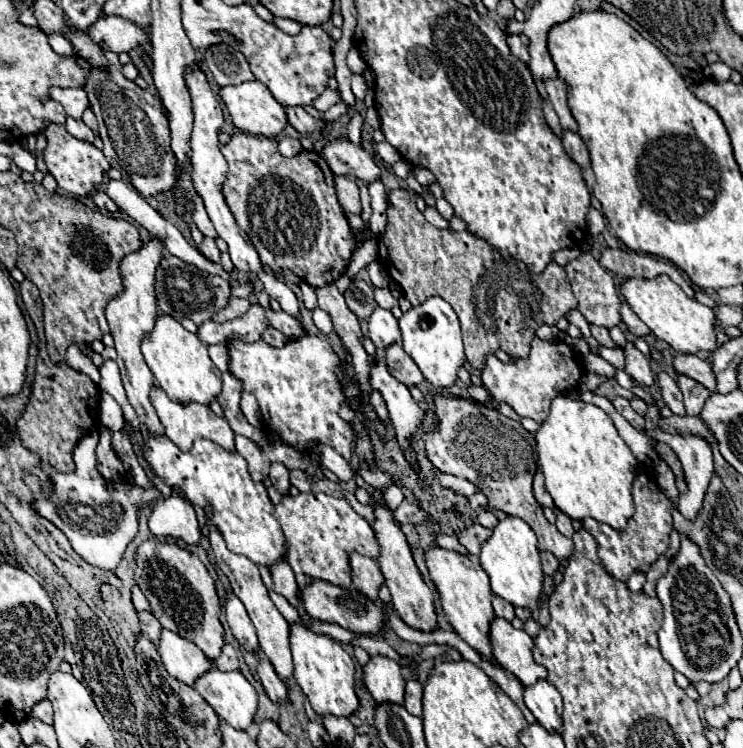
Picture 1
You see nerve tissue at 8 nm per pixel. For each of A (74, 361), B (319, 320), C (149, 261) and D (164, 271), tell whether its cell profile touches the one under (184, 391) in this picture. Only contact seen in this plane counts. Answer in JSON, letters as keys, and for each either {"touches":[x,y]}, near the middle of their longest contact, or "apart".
{"A":"apart","B":"apart","C":{"touches":[143,355]},"D":{"touches":[170,315]}}

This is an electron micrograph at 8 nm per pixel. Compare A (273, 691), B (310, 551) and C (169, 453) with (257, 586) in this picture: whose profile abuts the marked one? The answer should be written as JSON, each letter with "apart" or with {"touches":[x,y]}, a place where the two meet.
{"A":{"touches":[274,669]},"B":"apart","C":{"touches":[230,549]}}

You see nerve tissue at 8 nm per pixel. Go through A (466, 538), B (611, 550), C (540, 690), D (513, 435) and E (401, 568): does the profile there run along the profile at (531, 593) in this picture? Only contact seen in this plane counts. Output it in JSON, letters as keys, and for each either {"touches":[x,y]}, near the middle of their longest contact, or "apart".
{"A":{"touches":[482,544]},"B":"apart","C":"apart","D":{"touches":[528,525]},"E":"apart"}

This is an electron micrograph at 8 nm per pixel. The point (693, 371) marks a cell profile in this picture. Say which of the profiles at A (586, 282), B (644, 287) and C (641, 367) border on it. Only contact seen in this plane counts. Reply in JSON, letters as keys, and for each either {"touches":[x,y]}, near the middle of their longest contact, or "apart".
{"A":"apart","B":{"touches":[688,353]},"C":"apart"}

